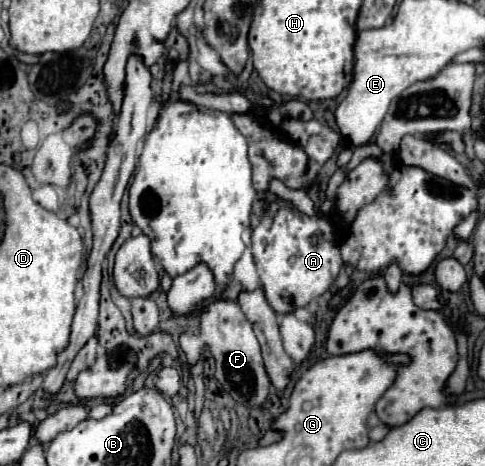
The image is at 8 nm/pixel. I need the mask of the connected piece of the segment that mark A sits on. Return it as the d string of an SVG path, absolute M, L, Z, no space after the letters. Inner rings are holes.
M280 208L274 214L272 226L268 226L264 234L260 234L260 228L254 228L250 250L254 254L266 300L280 316L292 314L296 308L322 296L342 268L334 226L326 226L326 222L304 216L298 210Z

